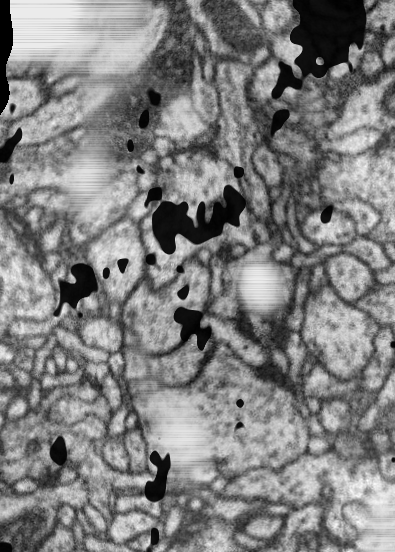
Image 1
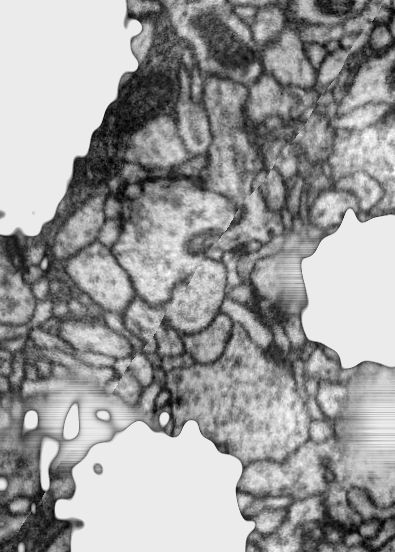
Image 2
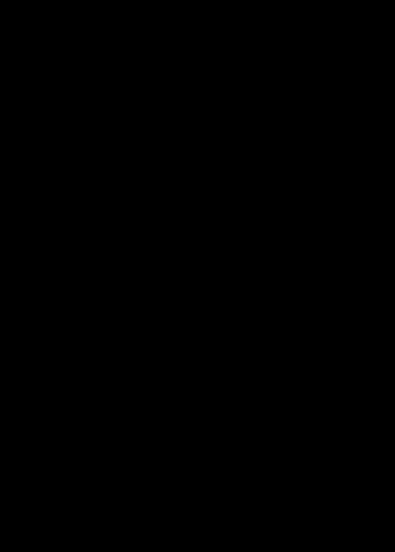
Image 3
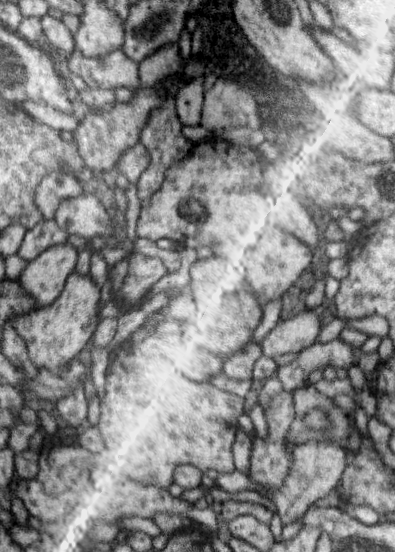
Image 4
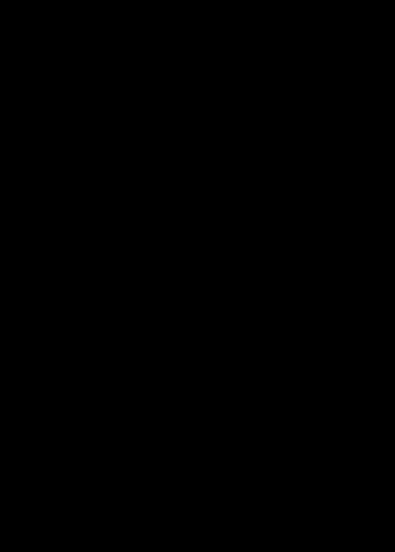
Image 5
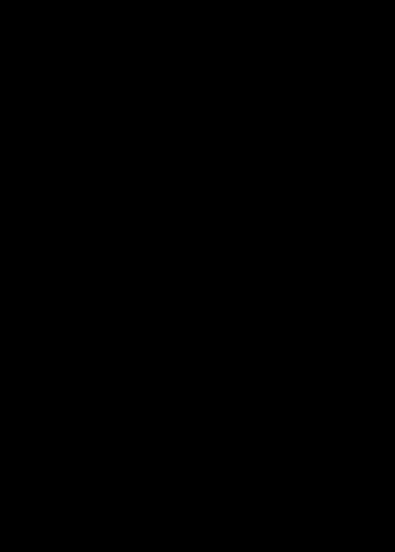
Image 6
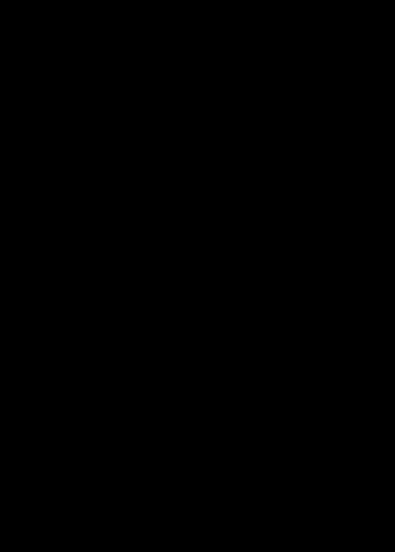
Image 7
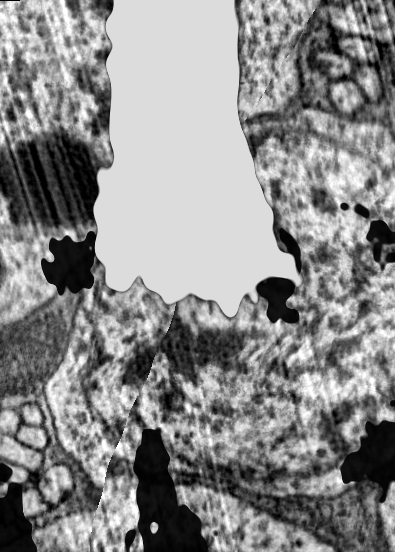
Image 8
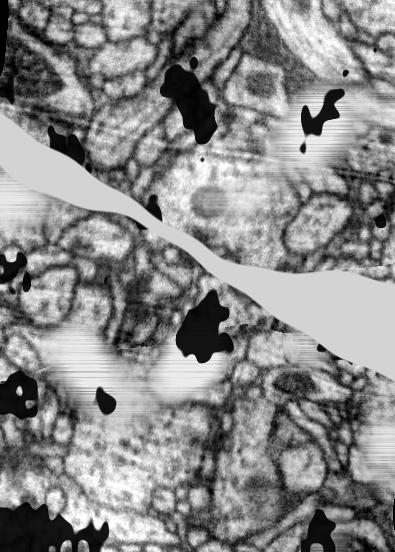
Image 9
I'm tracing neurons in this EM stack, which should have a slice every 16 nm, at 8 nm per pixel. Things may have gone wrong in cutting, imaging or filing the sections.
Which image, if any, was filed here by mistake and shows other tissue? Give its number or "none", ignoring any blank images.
8

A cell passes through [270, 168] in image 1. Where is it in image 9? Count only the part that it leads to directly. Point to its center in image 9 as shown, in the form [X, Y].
[147, 151]

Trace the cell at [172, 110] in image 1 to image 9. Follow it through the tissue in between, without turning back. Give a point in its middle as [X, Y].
[260, 85]

